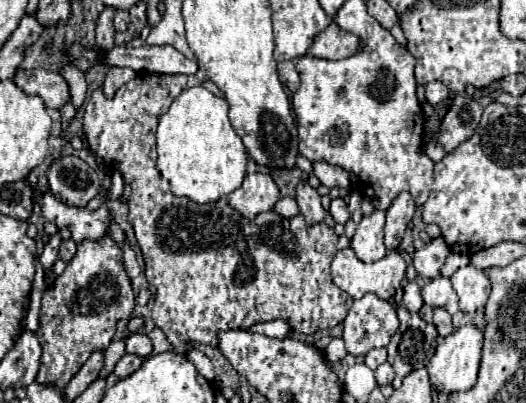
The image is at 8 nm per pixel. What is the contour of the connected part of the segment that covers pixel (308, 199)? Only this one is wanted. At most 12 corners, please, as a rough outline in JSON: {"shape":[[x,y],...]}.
{"shape":[[308,183],[296,187],[300,215],[308,225],[328,215],[320,195]]}

